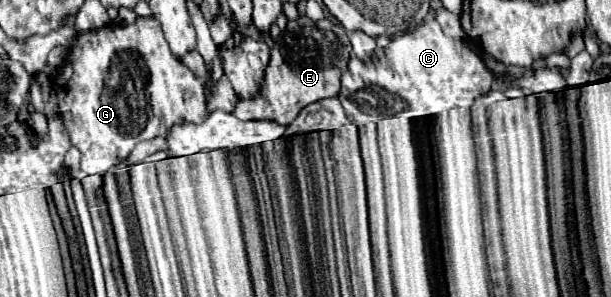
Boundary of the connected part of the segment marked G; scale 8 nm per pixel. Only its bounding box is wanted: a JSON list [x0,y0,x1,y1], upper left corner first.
[53,17,207,175]

